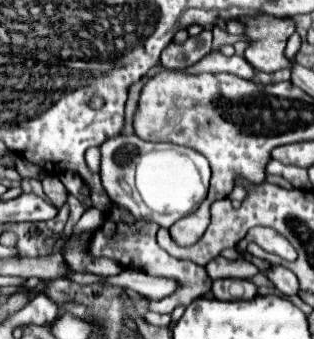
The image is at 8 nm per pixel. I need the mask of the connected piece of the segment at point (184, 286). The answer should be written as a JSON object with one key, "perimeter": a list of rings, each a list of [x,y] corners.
{"perimeter":[[[111,202],[109,212],[105,214],[103,224],[93,232],[91,240],[89,240],[89,254],[95,258],[111,258],[117,264],[121,264],[123,268],[131,268],[131,270],[143,270],[149,276],[161,276],[161,278],[171,278],[179,284],[179,288],[161,298],[161,300],[149,300],[149,310],[151,312],[159,312],[159,314],[171,314],[177,306],[187,306],[191,300],[195,300],[197,296],[203,296],[211,290],[211,278],[207,274],[207,270],[203,266],[197,266],[191,260],[179,260],[169,256],[167,252],[163,252],[163,248],[159,248],[155,234],[157,234],[159,226],[155,222],[143,222],[133,218],[133,214],[129,210],[125,210],[123,206]]]}

